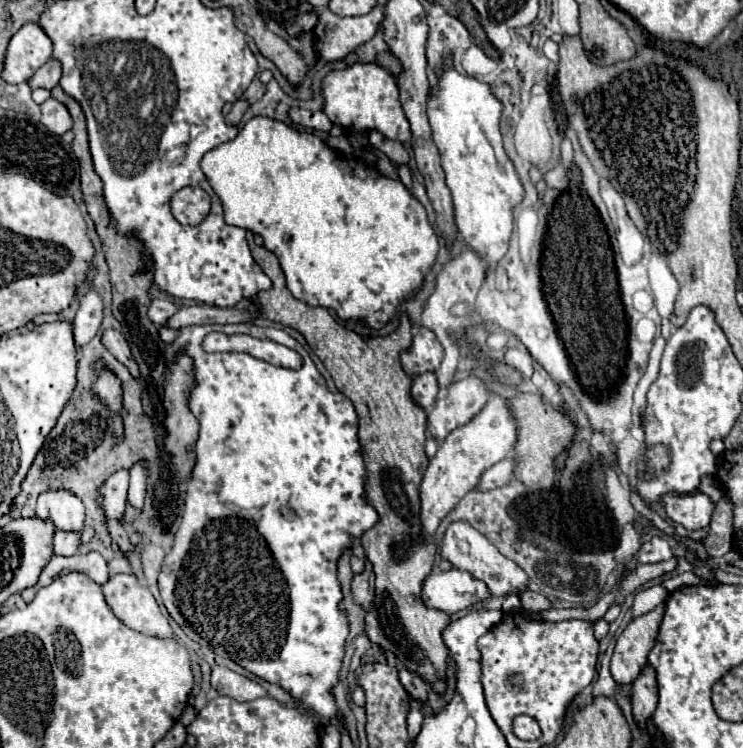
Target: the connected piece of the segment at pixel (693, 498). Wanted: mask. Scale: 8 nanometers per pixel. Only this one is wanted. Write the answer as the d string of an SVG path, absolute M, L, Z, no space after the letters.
M667 492L661 496L667 516L675 522L685 526L687 530L701 530L707 528L711 522L711 514L715 510L715 502L701 492L695 494L679 494Z

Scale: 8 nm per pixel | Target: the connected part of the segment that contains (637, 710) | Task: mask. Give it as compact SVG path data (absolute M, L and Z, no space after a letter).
M645 666L641 670L641 676L633 682L631 704L633 704L633 718L637 726L645 730L647 718L655 712L655 706L657 706L657 682L649 666Z

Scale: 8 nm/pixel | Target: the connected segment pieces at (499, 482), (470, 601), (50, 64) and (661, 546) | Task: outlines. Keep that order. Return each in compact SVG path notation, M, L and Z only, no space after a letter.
M513 458L501 460L499 464L491 466L487 472L483 472L483 476L479 478L479 484L475 488L485 492L485 490L493 490L493 488L505 486L513 478L513 466L515 466Z
M451 568L447 572L433 570L425 578L421 592L421 600L425 606L447 614L455 614L459 610L477 606L489 596L491 594L483 582L457 568Z
M51 58L27 82L29 82L31 90L35 90L35 88L47 88L47 90L51 90L53 86L57 86L59 78L61 78L61 64Z
M653 538L647 540L637 552L635 552L635 560L639 564L653 564L653 562L663 562L669 560L673 556L673 552L669 554L669 544L663 538Z

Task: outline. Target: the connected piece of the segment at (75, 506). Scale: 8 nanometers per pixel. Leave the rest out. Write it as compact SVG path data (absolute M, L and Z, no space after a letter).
M49 488L39 494L35 514L43 520L51 520L59 530L83 530L85 506L73 492Z

